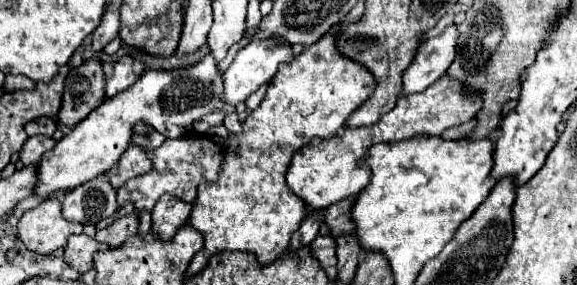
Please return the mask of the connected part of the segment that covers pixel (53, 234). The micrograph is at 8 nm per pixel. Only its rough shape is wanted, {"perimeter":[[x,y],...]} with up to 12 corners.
{"perimeter":[[59,199],[25,211],[17,229],[27,249],[49,255],[81,223],[63,219]]}

